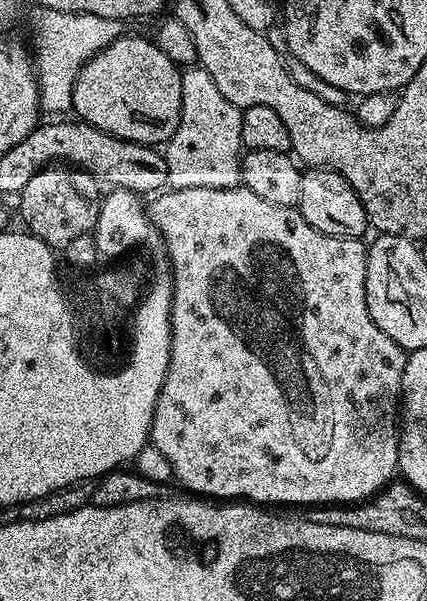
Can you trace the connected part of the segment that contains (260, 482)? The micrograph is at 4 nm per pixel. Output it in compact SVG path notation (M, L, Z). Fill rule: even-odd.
M240 186L240 187L238 187L238 188L233 188L233 189L179 189L179 190L176 190L176 191L172 191L172 190L167 190L167 191L164 191L164 192L163 192L163 193L162 193L162 194L159 194L159 195L156 195L156 196L155 196L155 197L154 197L154 199L152 199L152 200L155 200L155 201L153 201L153 202L152 202L152 204L149 204L149 215L150 215L150 217L151 217L151 223L153 223L153 224L155 224L155 226L156 226L156 228L157 228L157 230L159 230L159 231L160 231L160 233L161 233L161 234L162 234L162 236L163 236L163 238L164 238L164 244L165 244L165 246L166 246L166 247L167 247L167 248L168 248L168 258L170 258L170 259L171 259L171 268L172 268L172 274L173 274L173 276L174 276L174 288L173 288L173 290L172 290L172 308L171 308L171 358L170 358L170 360L169 360L169 370L168 370L168 371L167 371L167 374L166 374L166 376L165 376L165 382L164 382L164 383L163 383L163 386L162 386L162 388L161 388L161 394L160 394L160 395L159 395L159 398L158 398L158 400L157 400L157 406L156 406L156 407L155 407L155 414L154 414L154 416L153 416L153 426L152 426L152 427L151 427L151 439L150 439L150 441L149 441L149 443L151 443L151 444L152 444L152 445L153 445L153 446L157 446L157 450L161 450L161 454L163 454L163 455L164 455L164 456L165 456L165 458L169 458L169 466L173 466L173 470L174 470L174 471L175 471L175 475L174 475L174 479L175 479L175 480L176 480L176 481L178 481L178 480L180 480L180 482L181 482L181 483L183 483L183 484L184 484L184 486L185 486L185 487L187 487L187 488L188 488L188 490L189 490L189 491L191 491L191 492L188 492L188 493L191 493L191 494L198 494L198 495L199 495L199 496L200 496L200 497L203 497L203 498L238 498L238 499L239 499L239 500L240 500L240 501L243 501L243 502L254 502L254 503L255 503L255 504L256 504L256 505L259 505L259 506L279 506L279 505L275 505L275 504L307 504L307 505L306 505L306 506L326 506L326 505L328 505L328 504L353 504L353 503L356 503L356 502L358 502L358 501L361 501L361 500L368 500L368 498L369 498L369 497L371 497L371 496L373 496L373 495L375 495L375 493L377 493L377 492L380 492L380 490L381 490L381 489L382 489L382 488L385 488L385 487L387 487L387 485L388 485L388 484L390 484L390 483L392 483L392 481L394 481L394 480L395 480L395 479L396 479L396 476L397 476L397 469L398 469L398 466L399 466L399 424L398 424L398 423L397 423L397 417L398 417L398 416L399 416L399 415L400 415L400 412L401 412L401 393L402 393L402 391L403 391L403 371L404 371L404 370L405 370L405 362L406 362L406 361L407 361L407 358L408 358L408 353L406 353L406 352L404 352L404 351L403 351L403 348L402 348L402 347L401 347L401 346L397 346L397 342L393 342L393 338L389 338L389 334L385 334L385 333L384 333L384 332L383 332L383 331L382 331L382 330L381 330L381 326L377 326L377 322L373 322L373 318L369 318L369 306L368 306L368 305L367 305L367 303L366 303L366 302L365 302L365 270L366 270L366 269L367 269L367 248L366 248L366 247L365 247L365 244L363 244L363 243L364 243L364 241L363 241L363 240L362 240L362 239L359 239L359 238L352 238L352 237L349 237L349 236L330 236L330 235L329 235L329 234L321 234L321 230L313 230L313 226L309 226L309 222L305 222L305 218L304 218L304 217L303 217L303 216L302 216L302 214L301 214L301 213L300 213L300 212L299 212L299 210L298 210L298 207L294 207L294 208L286 208L286 207L285 207L285 206L277 206L277 205L276 205L276 204L270 204L270 203L269 203L269 202L265 202L265 198L261 198L261 197L260 197L260 196L258 196L258 195L257 195L257 194L253 194L253 190L249 190L249 189L248 189L248 188L247 188L247 187L245 187L245 186Z

